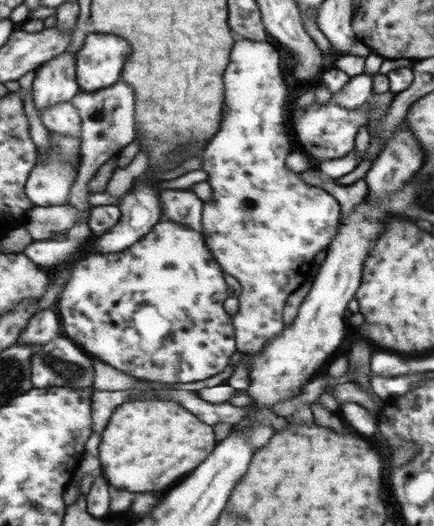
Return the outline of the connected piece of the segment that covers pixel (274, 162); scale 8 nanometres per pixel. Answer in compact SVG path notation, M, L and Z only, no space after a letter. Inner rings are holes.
M239 38L234 44L234 50L231 55L231 62L226 70L224 81L226 84L226 99L224 100L223 120L222 127L219 132L209 142L209 148L205 152L205 170L209 172L209 182L214 188L213 198L211 202L205 204L205 212L203 212L203 230L207 236L207 244L211 244L211 250L215 255L215 258L219 260L219 264L223 264L223 270L231 276L235 276L241 286L243 286L243 296L239 296L239 310L234 314L234 326L236 332L236 340L238 344L238 350L245 355L257 354L262 352L267 347L267 344L271 339L279 336L281 332L284 332L286 324L284 323L284 308L287 304L287 298L295 292L305 281L312 279L311 272L313 272L315 256L319 252L327 250L330 244L334 241L335 235L338 234L338 228L341 226L342 218L342 206L339 200L335 198L328 190L313 186L308 182L303 182L299 174L287 170L285 166L285 160L291 152L293 146L293 138L291 138L291 126L289 124L283 124L283 122L289 122L291 120L291 112L289 108L283 108L283 106L289 106L289 100L287 100L287 94L289 94L289 86L285 84L285 78L281 74L281 54L277 52L277 48L271 44L271 42L255 42L253 39Z

